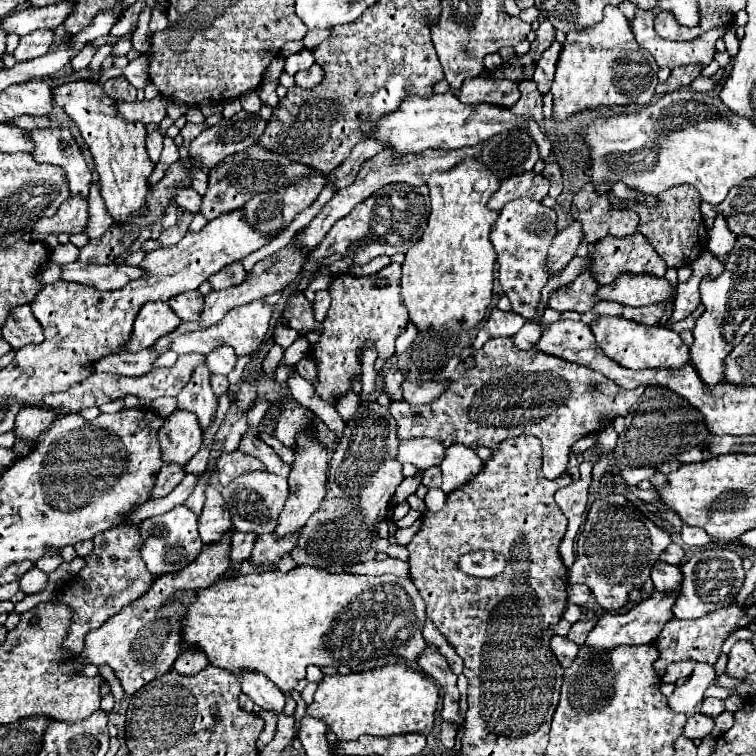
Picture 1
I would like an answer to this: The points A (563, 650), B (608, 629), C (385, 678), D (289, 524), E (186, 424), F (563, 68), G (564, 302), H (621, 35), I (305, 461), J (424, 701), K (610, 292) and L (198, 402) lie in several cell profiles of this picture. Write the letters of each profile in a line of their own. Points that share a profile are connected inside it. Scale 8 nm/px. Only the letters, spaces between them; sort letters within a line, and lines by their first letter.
A
B
C J
D I
E
F H
G
K
L

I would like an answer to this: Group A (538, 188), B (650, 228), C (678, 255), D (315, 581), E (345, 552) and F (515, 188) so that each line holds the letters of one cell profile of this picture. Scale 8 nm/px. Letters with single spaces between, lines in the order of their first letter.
A F
B C
D
E

